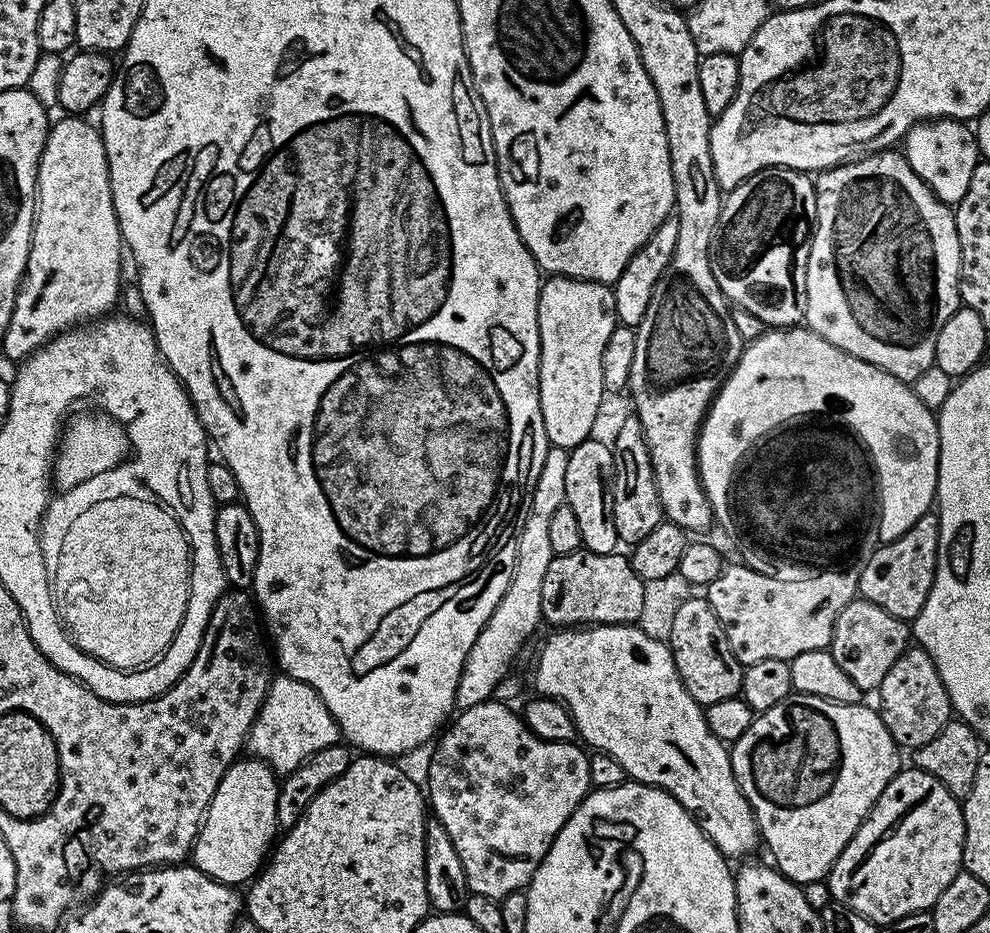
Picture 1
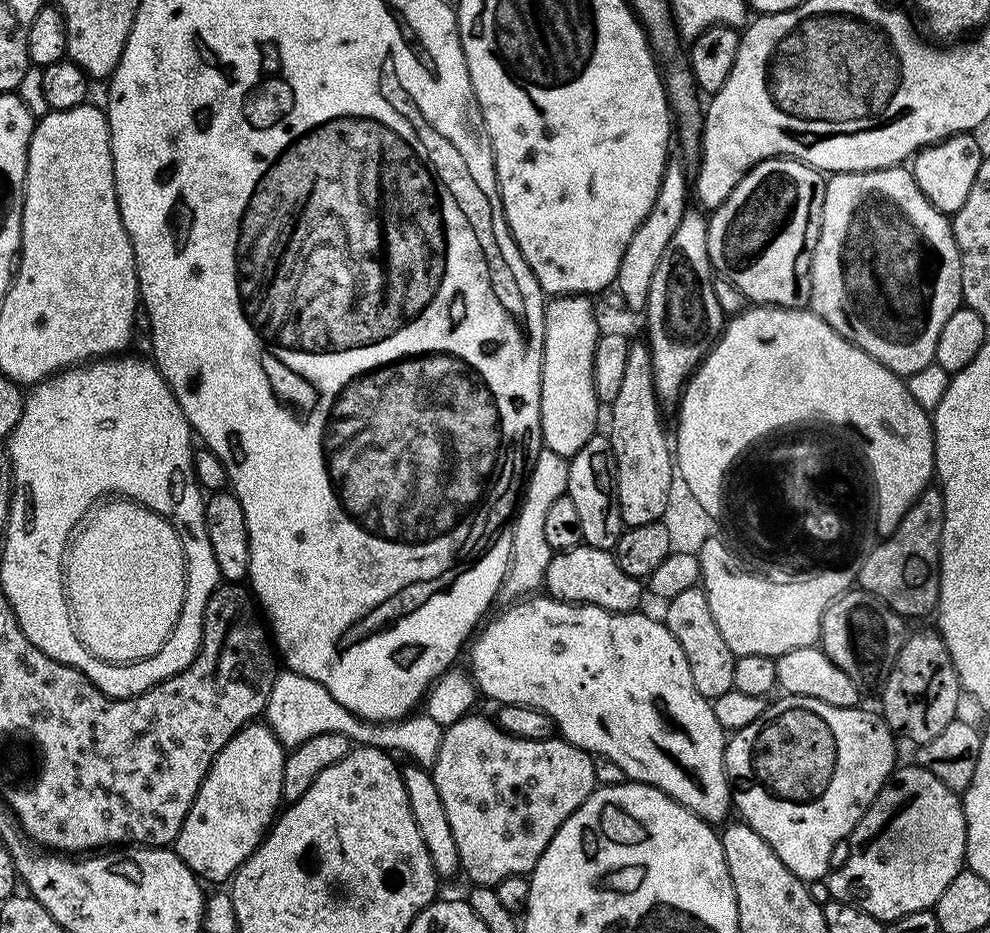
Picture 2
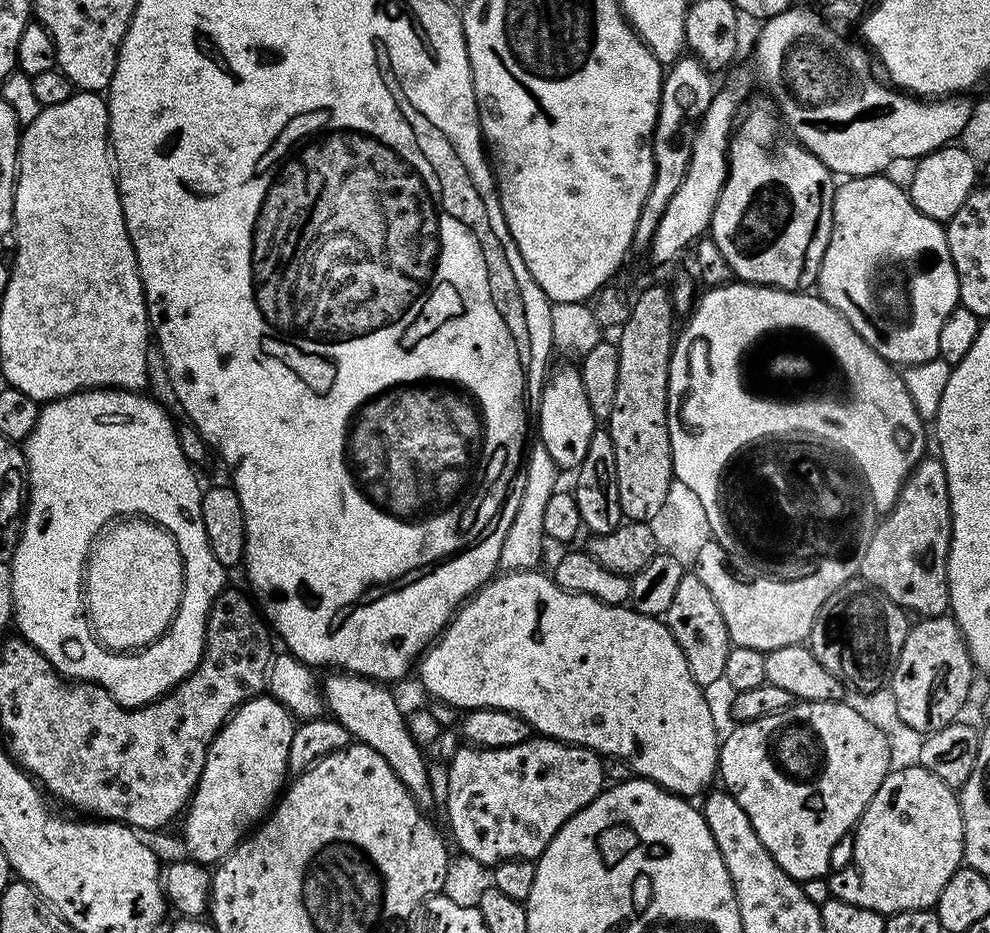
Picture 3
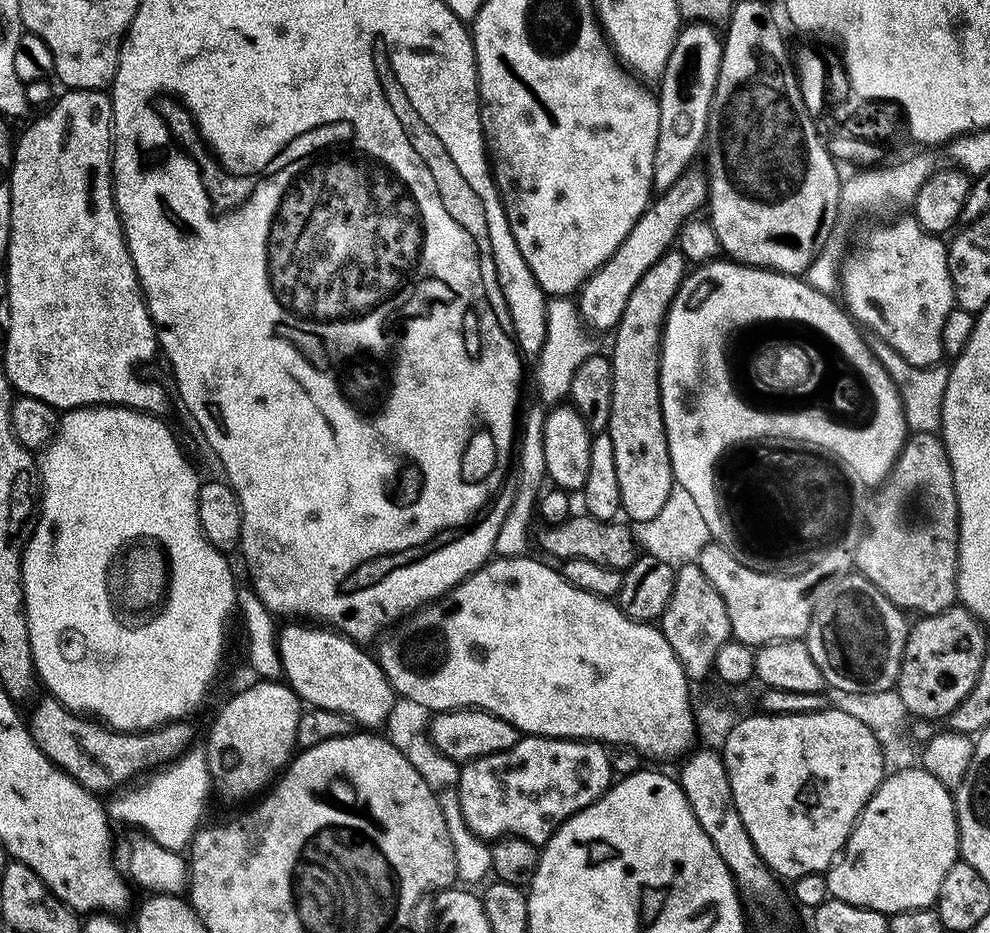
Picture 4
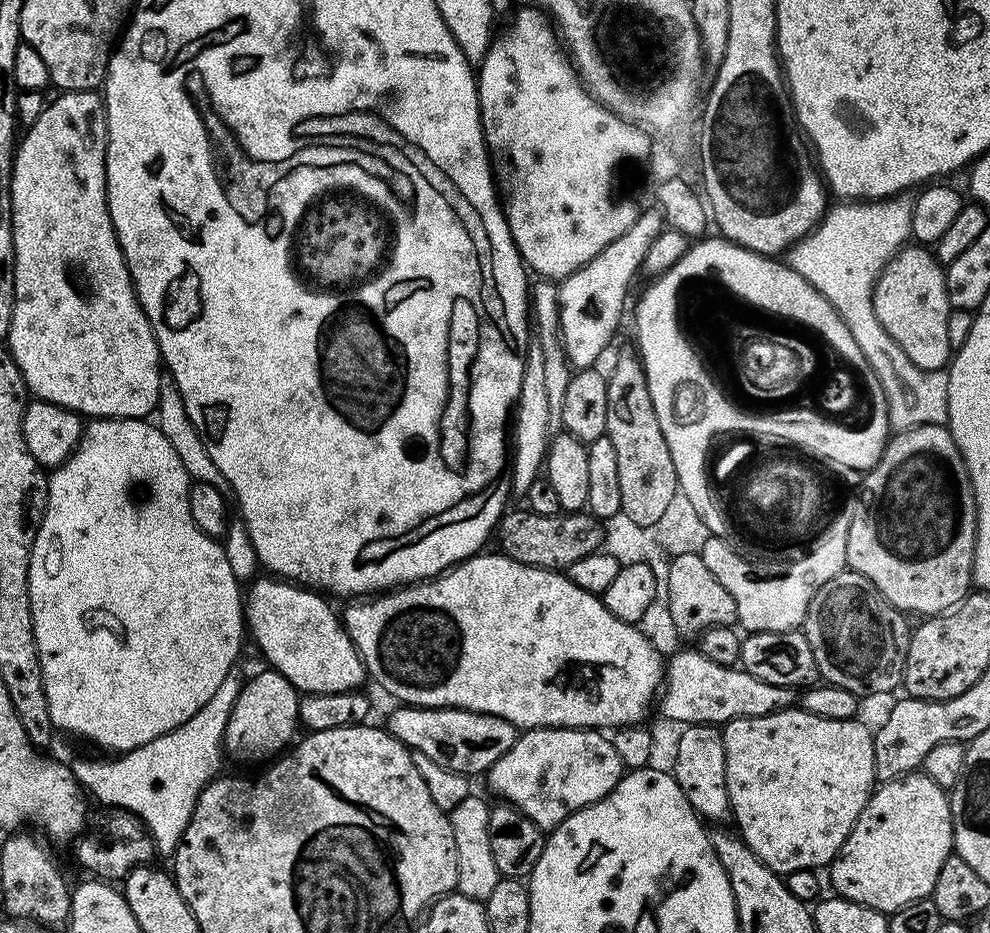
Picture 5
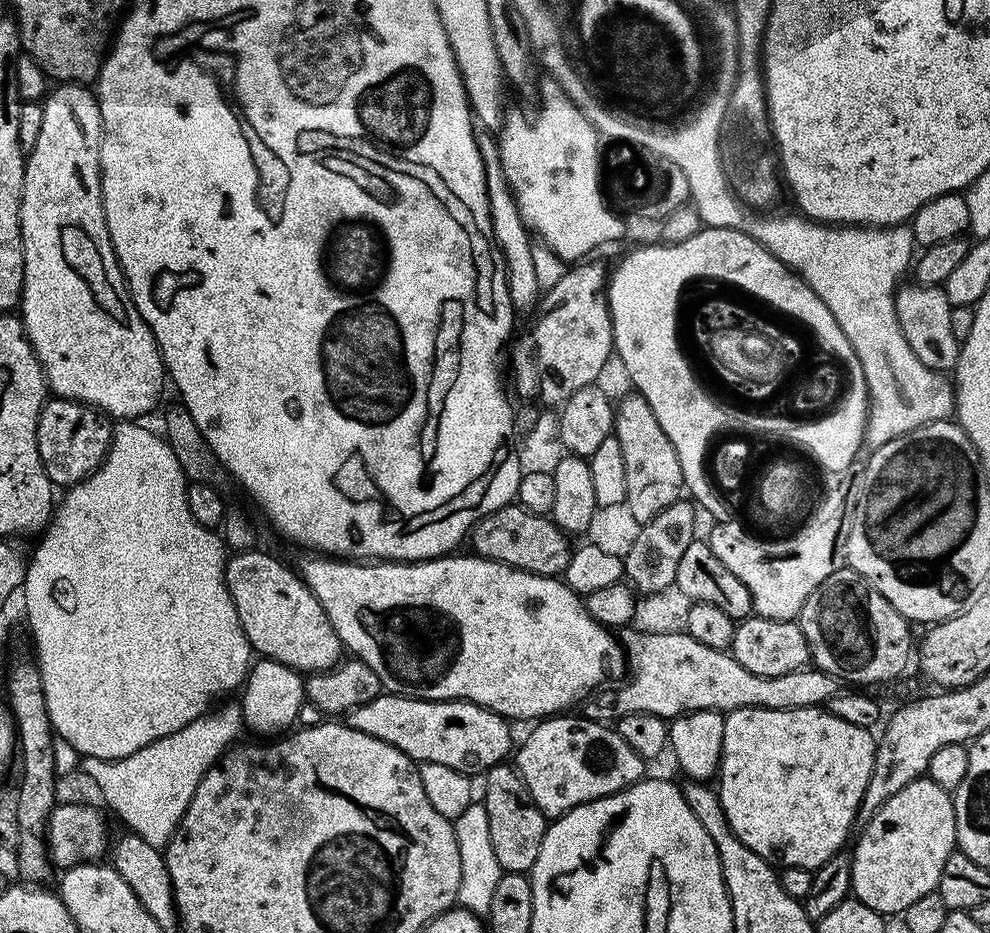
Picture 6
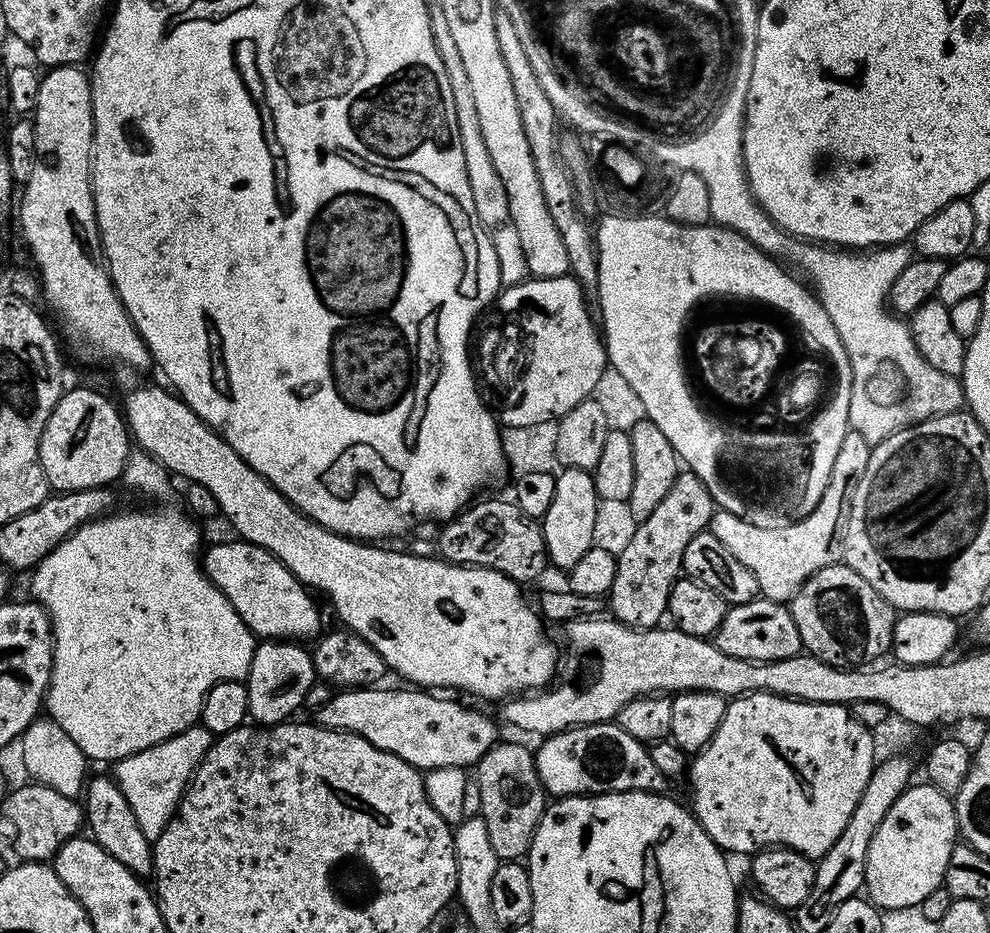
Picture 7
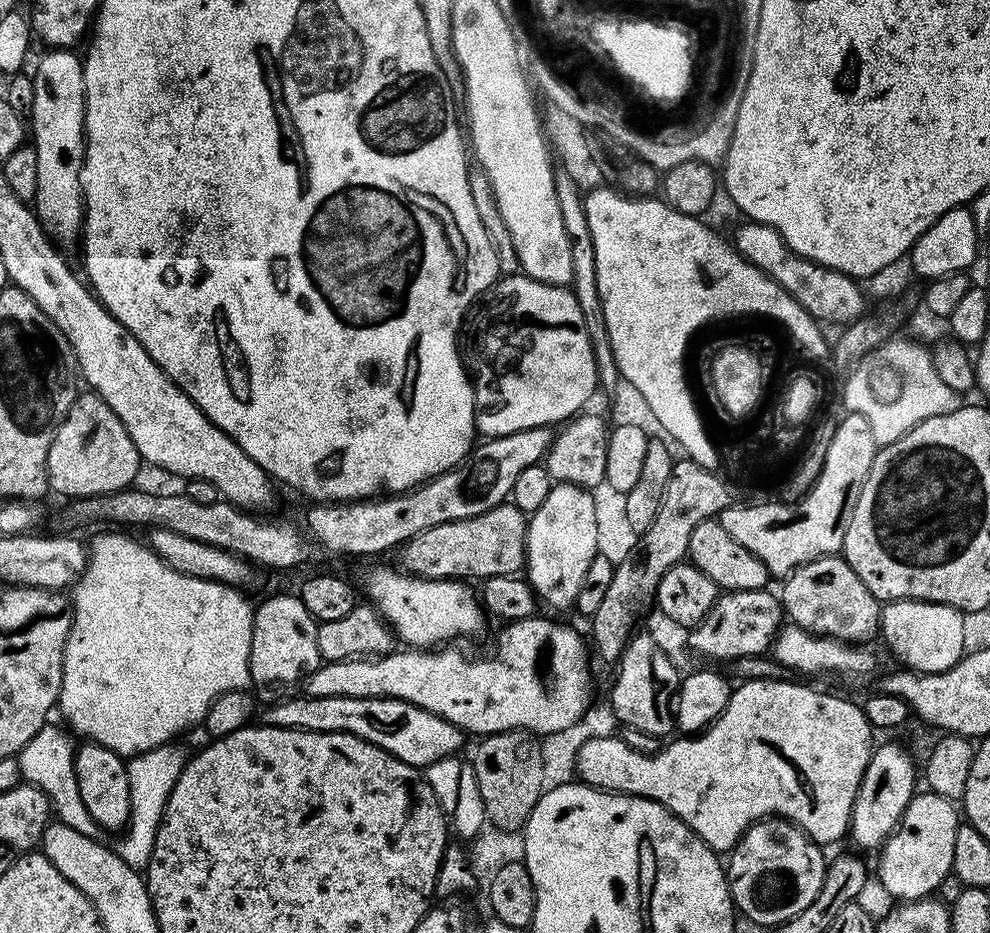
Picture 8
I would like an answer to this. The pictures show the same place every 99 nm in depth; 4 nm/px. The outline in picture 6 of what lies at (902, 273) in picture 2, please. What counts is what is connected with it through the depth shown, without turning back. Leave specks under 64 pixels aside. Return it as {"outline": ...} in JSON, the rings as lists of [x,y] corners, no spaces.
{"outline":[[[915,282],[906,284],[897,287],[896,313],[902,334],[906,334],[906,342],[910,342],[910,350],[914,350],[914,354],[918,354],[918,358],[922,358],[922,362],[935,372],[947,373],[955,369],[960,357],[961,341],[954,338],[954,330],[950,326],[953,307],[943,287],[935,288]]]}

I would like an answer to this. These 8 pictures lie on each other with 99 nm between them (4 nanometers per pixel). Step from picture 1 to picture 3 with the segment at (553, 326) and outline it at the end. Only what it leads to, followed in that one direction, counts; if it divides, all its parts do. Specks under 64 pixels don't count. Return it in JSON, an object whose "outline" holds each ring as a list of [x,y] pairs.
{"outline":[[[579,367],[560,368],[556,373],[554,372],[547,377],[538,397],[540,403],[538,440],[548,451],[550,458],[554,458],[557,469],[575,470],[579,468],[582,458],[586,458],[590,438],[598,431],[598,421],[590,410],[590,402],[586,402],[586,390],[582,390]]]}

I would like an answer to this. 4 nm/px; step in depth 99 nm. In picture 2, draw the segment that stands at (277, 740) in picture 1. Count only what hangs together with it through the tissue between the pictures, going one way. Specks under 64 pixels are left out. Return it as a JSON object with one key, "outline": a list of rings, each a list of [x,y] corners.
{"outline":[[[289,671],[276,677],[268,699],[266,723],[288,750],[297,748],[299,744],[306,742],[306,738],[315,738],[318,734],[346,734],[348,740],[360,746],[383,748],[393,753],[405,752],[409,761],[429,770],[438,758],[438,746],[442,746],[445,729],[427,714],[416,714],[411,718],[391,722],[362,720],[346,710],[342,702],[337,702],[330,690],[326,690],[326,686],[314,682],[314,678],[306,678]]]}

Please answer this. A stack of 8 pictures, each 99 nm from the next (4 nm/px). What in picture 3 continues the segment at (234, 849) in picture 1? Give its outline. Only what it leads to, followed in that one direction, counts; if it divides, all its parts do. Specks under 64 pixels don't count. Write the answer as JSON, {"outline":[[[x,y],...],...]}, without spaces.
{"outline":[[[261,694],[253,700],[244,701],[224,723],[222,730],[218,730],[206,754],[206,766],[202,766],[200,780],[182,816],[184,848],[188,851],[185,853],[199,864],[215,866],[223,862],[239,846],[241,840],[253,831],[254,826],[259,825],[269,815],[285,787],[284,776],[289,775],[290,738],[294,738],[297,721],[283,699],[275,700],[268,695]]]}

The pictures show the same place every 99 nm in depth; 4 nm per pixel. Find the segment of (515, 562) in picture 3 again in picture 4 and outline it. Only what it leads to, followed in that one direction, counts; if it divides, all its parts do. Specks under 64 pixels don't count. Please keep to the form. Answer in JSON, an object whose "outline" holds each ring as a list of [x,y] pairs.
{"outline":[[[543,407],[540,408],[530,409],[528,417],[525,420],[523,417],[522,420],[522,435],[518,440],[516,493],[512,499],[510,510],[506,510],[506,518],[502,518],[502,526],[498,526],[498,538],[494,538],[494,546],[492,547],[493,553],[500,558],[523,556],[529,551],[528,531],[532,528],[532,516],[534,520],[537,515],[538,501],[546,484],[546,454],[544,453],[544,418],[546,412]]]}

